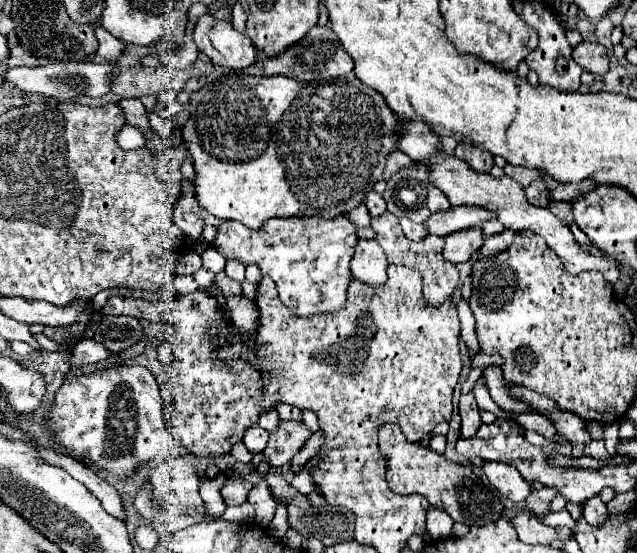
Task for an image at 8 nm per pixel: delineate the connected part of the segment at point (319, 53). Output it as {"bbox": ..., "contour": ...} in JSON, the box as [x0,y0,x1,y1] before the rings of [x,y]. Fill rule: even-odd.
{"bbox":[255,25,353,81],"contour":[[[319,25],[313,27],[307,33],[307,37],[303,37],[303,41],[299,41],[299,45],[295,45],[293,49],[287,49],[287,53],[283,53],[283,57],[267,57],[255,65],[265,69],[267,75],[283,75],[283,77],[291,77],[291,79],[299,79],[299,81],[327,81],[327,79],[345,77],[353,71],[353,59],[343,49],[343,45],[339,43],[333,29],[319,27]]]}

